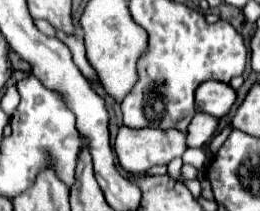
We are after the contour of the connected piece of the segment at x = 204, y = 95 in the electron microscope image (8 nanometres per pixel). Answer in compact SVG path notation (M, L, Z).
M205 81L197 87L197 93L195 93L197 111L205 111L217 119L225 117L235 101L237 101L237 95L231 89L231 85L219 83L219 81Z

